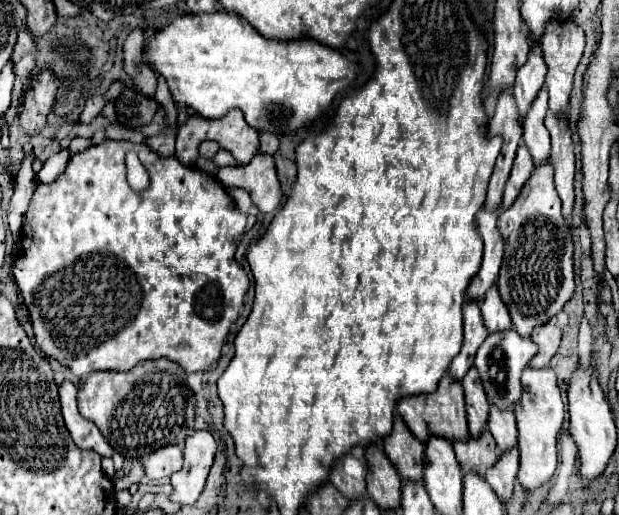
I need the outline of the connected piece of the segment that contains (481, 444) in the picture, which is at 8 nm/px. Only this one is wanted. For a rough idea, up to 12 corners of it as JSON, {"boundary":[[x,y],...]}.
{"boundary":[[489,430],[453,442],[465,474],[483,476],[499,454]]}

